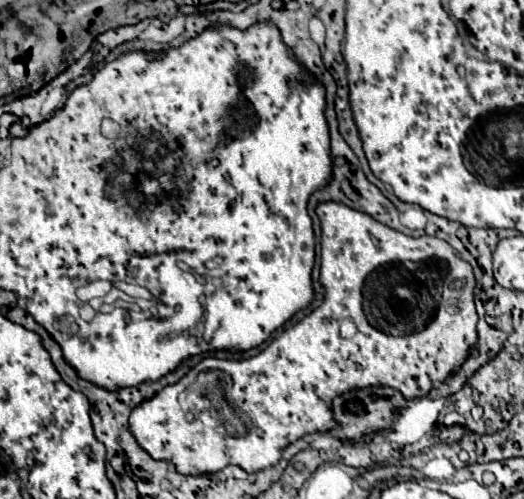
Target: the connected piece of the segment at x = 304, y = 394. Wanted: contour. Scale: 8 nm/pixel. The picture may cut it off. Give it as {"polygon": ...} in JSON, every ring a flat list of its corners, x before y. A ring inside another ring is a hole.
{"polygon":[[320,202,320,204,316,206,316,214,318,214,320,226,322,226,320,284,324,286,324,292,326,292,322,304,320,304,314,312,310,312,304,320,300,320,296,326,292,326,292,328,288,328,286,332,282,332,282,334,280,334,270,346,266,346,260,354,256,354,256,356,252,356,252,358,246,358,246,360,202,358,202,360,200,360,194,368,190,368,190,372,188,372,184,378,180,378,176,384,166,386,166,388,162,388,160,392,156,392,152,398,140,402,140,404,132,410,132,414,130,414,130,418,128,418,128,424,130,424,130,432,132,432,132,436,136,438,138,446,140,446,144,452,148,452,154,460,164,460,164,462,172,464,172,466,176,468,176,472,180,472,180,474,184,474,184,476,214,474,214,472,218,472,218,470,222,470,222,468,226,468,226,466,238,466,238,468,242,468,242,470,254,474,254,472,260,472,260,470,266,470,266,468,278,464,278,460,280,460,280,456,282,456,282,450,284,450,286,446,290,446,292,442,300,440,302,436,312,434,312,432,328,432,330,428,336,428,338,422,334,420,334,412,332,412,332,398,334,398,334,396,346,394,346,392,350,392,350,390,354,390,354,388,368,388,368,386,390,386,390,388,396,388,396,390,402,392,402,396,404,396,406,400,412,400,412,398,418,398,418,396,426,396,438,382,444,382,448,376,452,376,452,374,464,364,464,360,466,360,468,356,478,354,478,352,476,352,476,342,478,342,476,322,478,322,478,314,476,314,476,308,474,308,474,286,476,286,474,272,472,272,472,266,470,266,466,260,462,260,462,258,456,254,456,250,454,250,448,242,444,242,444,240,440,240,440,238,436,238,436,236,426,236,426,234,424,234,424,236,418,236,418,238,406,236,406,234,402,234,402,232,398,232,398,230,392,230,392,228,388,228,388,226,376,222,372,216,368,216,368,214,364,214,364,212,360,212,360,210,348,208,348,206,342,204,342,202],[346,318,354,320,356,328,358,328,358,332,354,334,354,338,342,338,342,336,340,336,340,324,342,324,342,320,346,320],[210,368,218,368,218,370,228,372,228,374,232,376,232,382,234,382,234,386,232,386,234,392,232,392,232,402,230,402,230,406,234,408,234,412,228,416,228,420,226,420,228,426,226,426,224,430,220,430,218,426,214,426,212,420,208,420,208,422,202,422,202,420,188,422,186,416,184,416,184,412,182,412,182,408,180,408,180,404,178,404,178,394,180,394,190,382,194,382,194,378,196,378,198,372,210,370]]}

